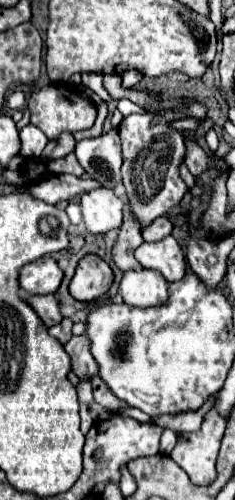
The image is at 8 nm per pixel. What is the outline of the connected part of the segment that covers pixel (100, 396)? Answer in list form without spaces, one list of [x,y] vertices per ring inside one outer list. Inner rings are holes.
[[[101,377],[91,379],[91,385],[93,385],[93,395],[95,395],[95,401],[97,401],[101,407],[105,407],[107,411],[117,413],[117,411],[121,411],[121,409],[125,409],[125,407],[127,407],[127,403],[125,403],[125,401],[117,399],[117,397],[113,395],[113,391],[105,385],[105,381],[103,381]]]

